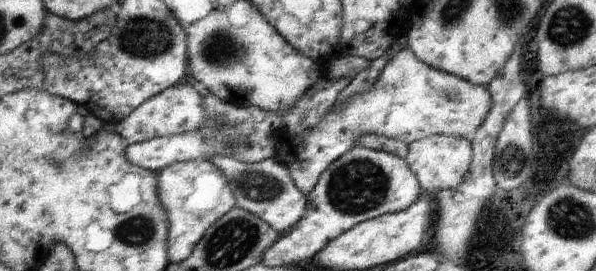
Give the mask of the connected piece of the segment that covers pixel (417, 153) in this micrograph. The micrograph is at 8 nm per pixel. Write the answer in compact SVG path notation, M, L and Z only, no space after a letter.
M430 135L408 144L408 147L409 153L404 160L419 180L424 192L433 194L438 190L451 191L465 181L472 162L472 145L468 139Z

